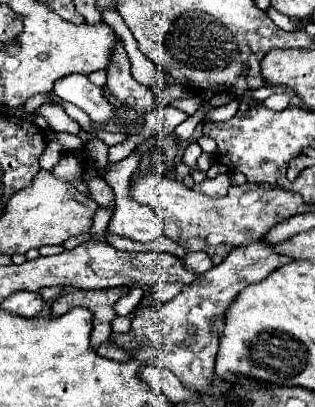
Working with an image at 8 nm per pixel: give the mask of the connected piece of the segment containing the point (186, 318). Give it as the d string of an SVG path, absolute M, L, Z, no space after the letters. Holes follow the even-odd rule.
M258 240L238 246L226 260L202 274L198 286L188 286L178 298L162 306L146 306L134 312L132 328L128 334L114 334L114 342L126 350L134 350L134 358L172 370L188 390L206 390L214 378L214 360L218 354L218 338L226 326L226 310L238 298L240 290L270 276L276 268L294 262L294 258L278 254L274 244ZM136 346L146 348L138 356Z

